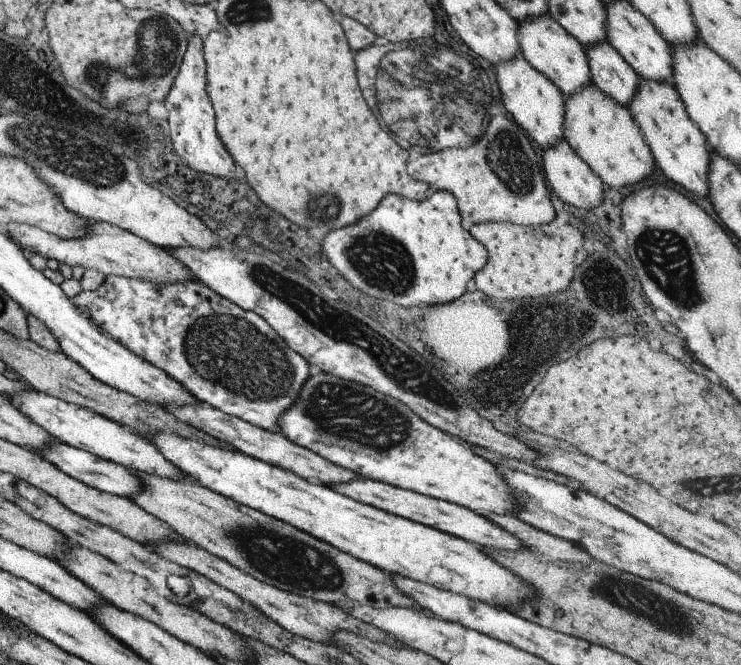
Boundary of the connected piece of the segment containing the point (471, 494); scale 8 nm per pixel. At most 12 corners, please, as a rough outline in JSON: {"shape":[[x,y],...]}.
{"shape":[[303,383],[286,439],[357,476],[511,515],[499,468],[402,402]]}

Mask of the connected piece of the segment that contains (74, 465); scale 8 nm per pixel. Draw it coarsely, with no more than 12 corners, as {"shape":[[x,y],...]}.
{"shape":[[55,443],[35,452],[63,474],[128,499],[142,488],[136,472]]}

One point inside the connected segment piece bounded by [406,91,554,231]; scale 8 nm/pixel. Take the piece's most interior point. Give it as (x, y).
(498, 178)

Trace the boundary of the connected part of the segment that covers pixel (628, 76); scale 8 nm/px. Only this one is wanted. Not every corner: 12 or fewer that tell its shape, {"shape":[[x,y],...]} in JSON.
{"shape":[[607,41],[585,52],[593,86],[627,108],[637,74]]}

